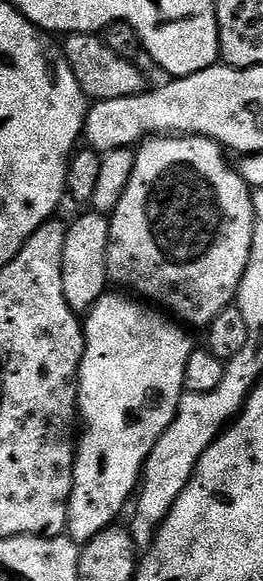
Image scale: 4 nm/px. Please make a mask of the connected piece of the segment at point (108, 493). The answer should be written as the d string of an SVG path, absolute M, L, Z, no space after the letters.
M105 293L91 306L83 323L85 353L79 366L77 404L81 438L75 453L75 476L66 529L71 540L80 545L90 541L106 527L112 526L118 520L115 518L122 513L123 506L132 502L143 478L143 467L149 453L153 453L153 445L157 445L161 433L165 433L165 429L173 421L181 397L185 394L185 365L189 365L193 350L190 337L182 331L184 328L168 318L162 310L144 305L123 293L111 294Z

